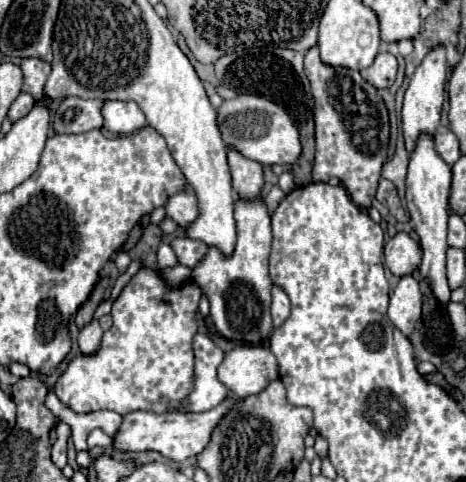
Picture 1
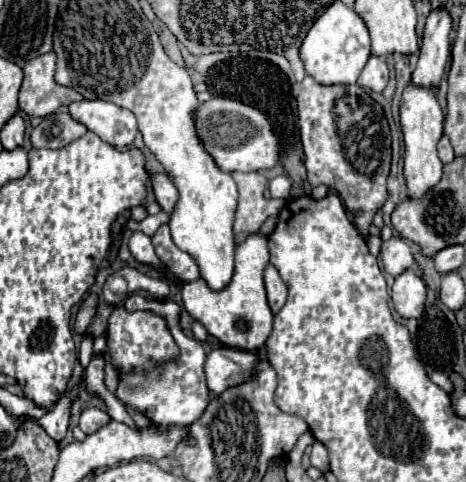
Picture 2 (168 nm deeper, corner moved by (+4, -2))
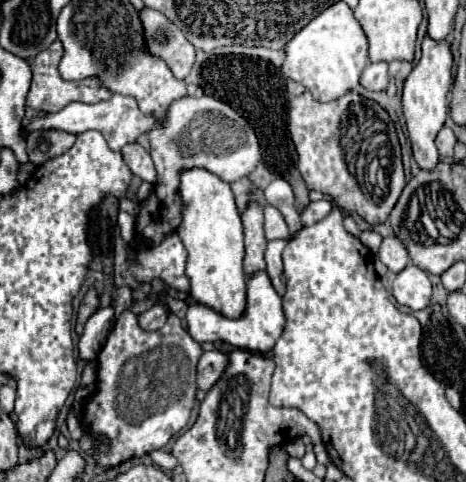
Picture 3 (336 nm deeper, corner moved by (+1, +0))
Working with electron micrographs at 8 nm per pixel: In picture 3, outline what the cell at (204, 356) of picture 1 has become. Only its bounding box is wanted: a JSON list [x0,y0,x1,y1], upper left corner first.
[79,310,203,466]

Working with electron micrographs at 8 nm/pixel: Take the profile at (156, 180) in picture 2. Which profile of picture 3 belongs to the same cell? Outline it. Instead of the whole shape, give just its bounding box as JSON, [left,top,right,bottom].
[121,144,157,184]

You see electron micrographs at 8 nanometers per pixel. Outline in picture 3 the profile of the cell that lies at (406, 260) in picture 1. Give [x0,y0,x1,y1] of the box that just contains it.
[379,236,409,272]

